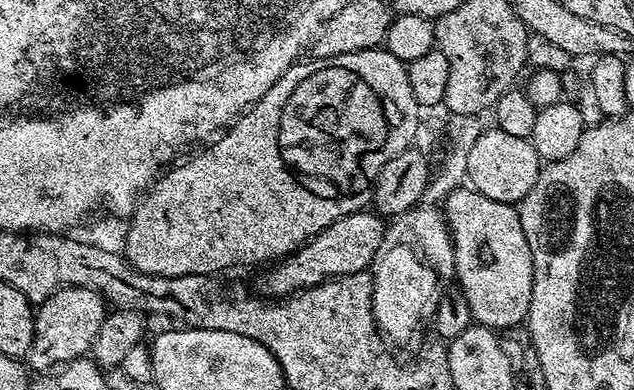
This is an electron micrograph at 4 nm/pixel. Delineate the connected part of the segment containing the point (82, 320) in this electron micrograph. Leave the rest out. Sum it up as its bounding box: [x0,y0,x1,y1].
[25,288,105,373]

